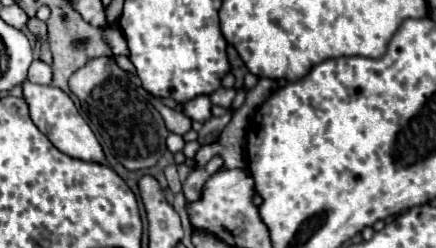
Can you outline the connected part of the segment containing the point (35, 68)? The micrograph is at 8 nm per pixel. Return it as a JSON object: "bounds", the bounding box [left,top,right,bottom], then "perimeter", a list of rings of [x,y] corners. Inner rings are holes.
{"bounds":[28,60,52,84],"perimeter":[[[32,60],[30,68],[28,68],[28,80],[36,82],[36,84],[50,84],[50,80],[52,80],[50,66],[44,64],[42,60]]]}

